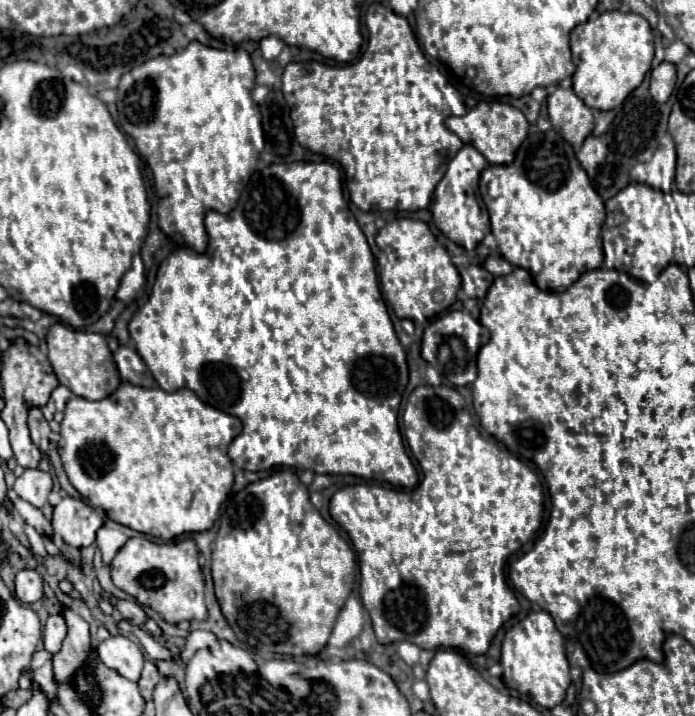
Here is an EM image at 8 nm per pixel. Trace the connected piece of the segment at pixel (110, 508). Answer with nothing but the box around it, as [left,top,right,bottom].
[57,382,241,540]

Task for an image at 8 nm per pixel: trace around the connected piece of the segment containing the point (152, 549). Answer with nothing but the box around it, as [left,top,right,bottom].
[111,536,207,624]

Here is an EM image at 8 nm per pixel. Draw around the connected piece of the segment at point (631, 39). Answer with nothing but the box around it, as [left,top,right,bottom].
[571,12,653,110]

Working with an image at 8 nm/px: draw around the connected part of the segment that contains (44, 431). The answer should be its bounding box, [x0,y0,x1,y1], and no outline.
[29,406,49,450]

